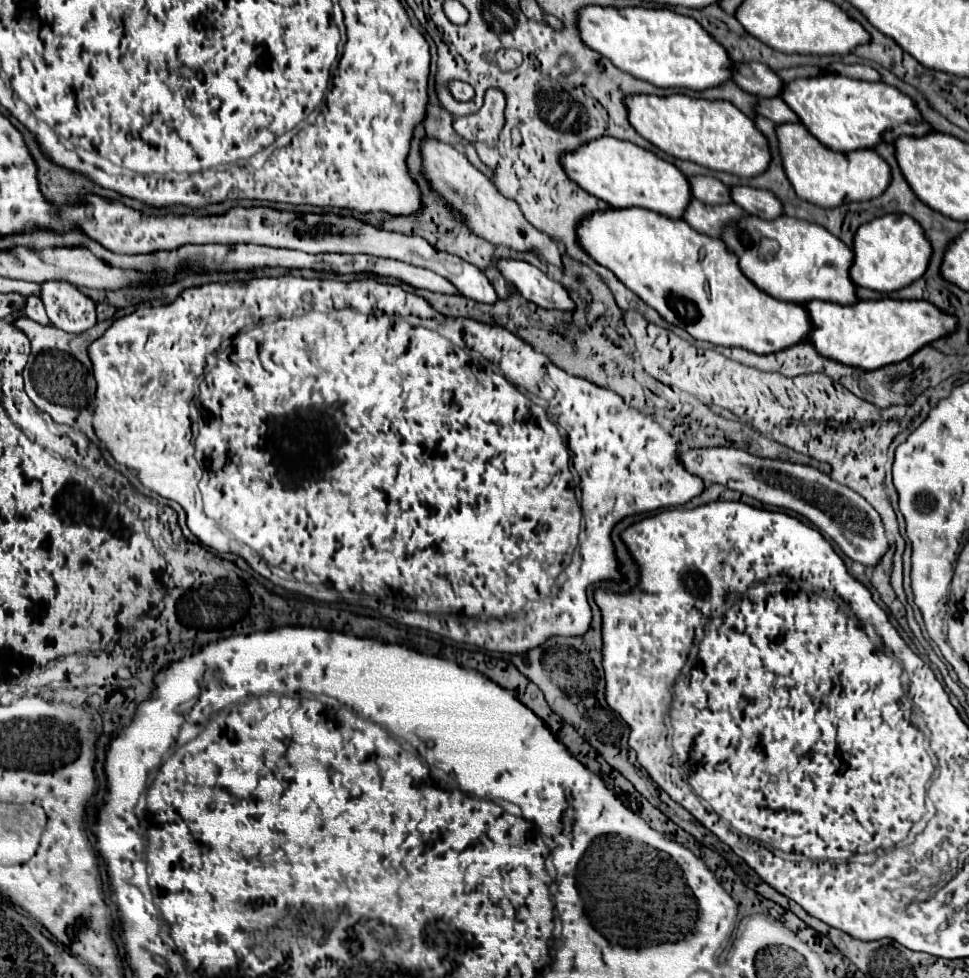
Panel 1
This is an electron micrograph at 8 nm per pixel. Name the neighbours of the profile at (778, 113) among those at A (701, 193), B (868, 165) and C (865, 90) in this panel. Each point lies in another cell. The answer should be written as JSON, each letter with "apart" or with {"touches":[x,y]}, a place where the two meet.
{"A":"apart","B":{"touches":[787,122]},"C":{"touches":[789,108]}}

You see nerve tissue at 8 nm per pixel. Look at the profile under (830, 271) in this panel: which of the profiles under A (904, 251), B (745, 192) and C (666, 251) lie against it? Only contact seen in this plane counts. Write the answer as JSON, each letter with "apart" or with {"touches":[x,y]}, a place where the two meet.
{"A":{"touches":[849,268]},"B":{"touches":[762,217]},"C":{"touches":[749,279]}}

